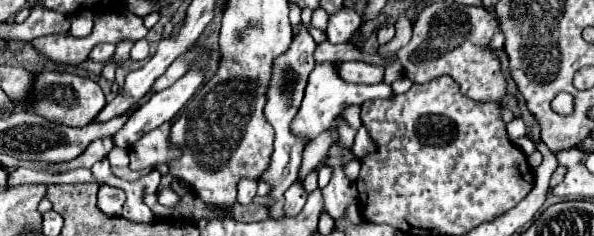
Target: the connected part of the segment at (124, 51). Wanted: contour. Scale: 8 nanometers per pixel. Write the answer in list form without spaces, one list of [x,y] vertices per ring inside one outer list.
[[[121,41],[121,43],[117,45],[113,57],[111,57],[111,63],[115,63],[117,67],[121,67],[123,63],[127,63],[127,61],[129,61],[129,51],[131,51],[131,47],[133,47],[131,41]]]

